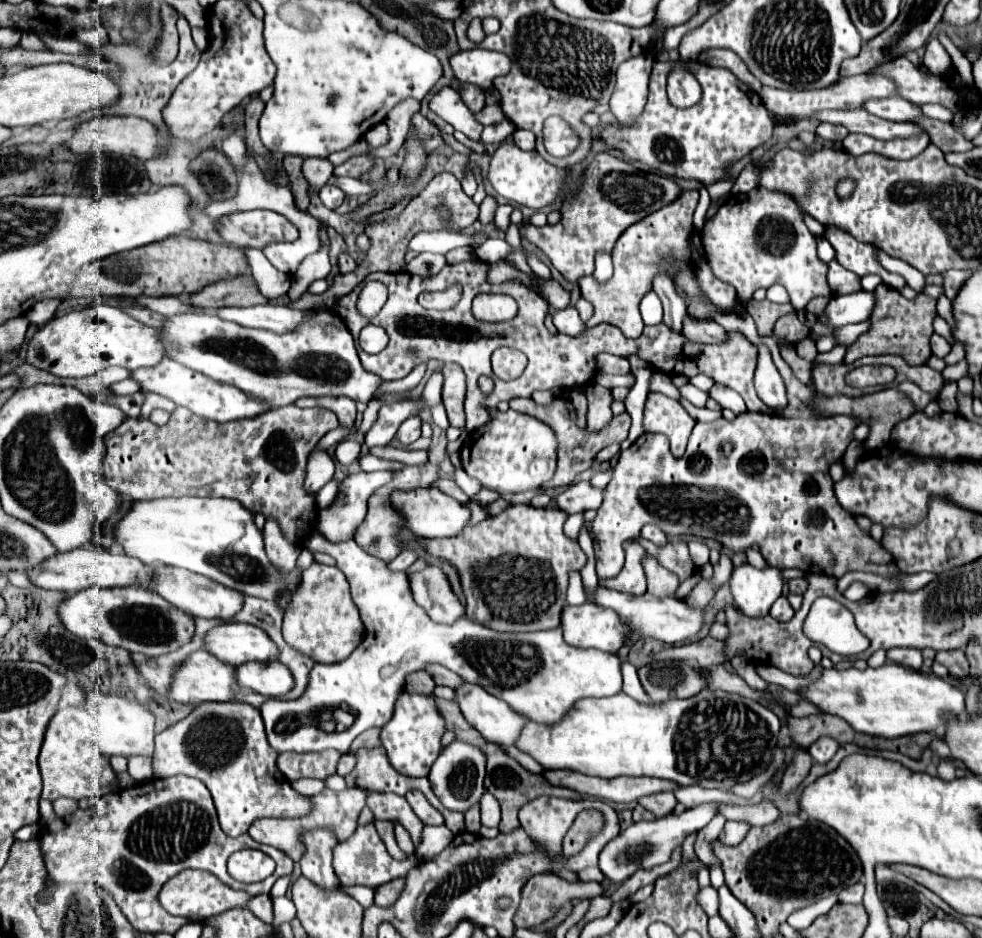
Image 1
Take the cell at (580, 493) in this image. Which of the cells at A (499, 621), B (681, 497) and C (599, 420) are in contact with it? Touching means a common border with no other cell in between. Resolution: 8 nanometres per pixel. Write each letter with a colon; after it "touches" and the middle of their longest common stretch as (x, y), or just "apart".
A: touches (563, 511)
B: touches (602, 498)
C: apart

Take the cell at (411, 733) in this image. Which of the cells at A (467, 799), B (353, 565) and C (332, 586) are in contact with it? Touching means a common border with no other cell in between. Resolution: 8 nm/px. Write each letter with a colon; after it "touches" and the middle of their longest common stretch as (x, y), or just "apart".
A: touches (434, 762)
B: touches (393, 709)
C: apart

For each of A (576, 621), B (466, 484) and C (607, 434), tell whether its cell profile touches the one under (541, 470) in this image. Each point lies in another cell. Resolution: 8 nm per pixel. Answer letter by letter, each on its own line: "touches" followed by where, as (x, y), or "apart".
A: apart
B: touches (473, 477)
C: touches (554, 435)

